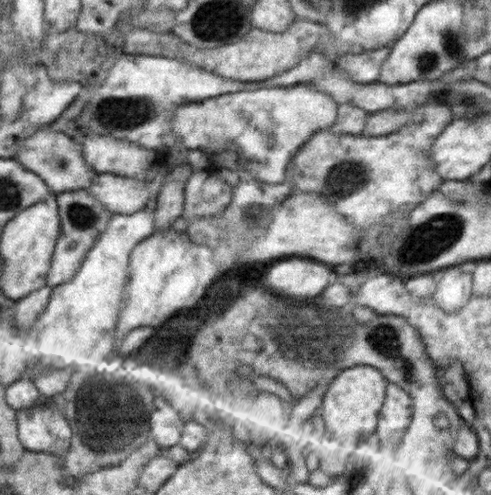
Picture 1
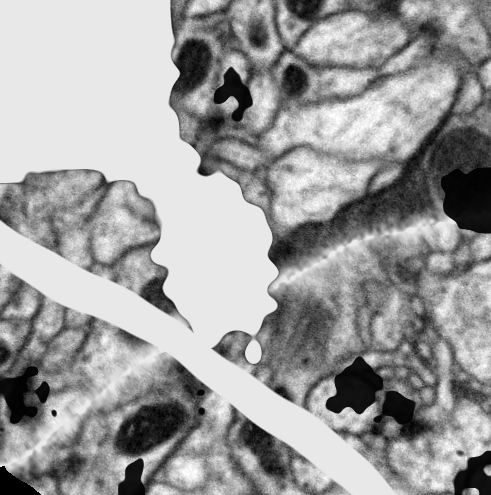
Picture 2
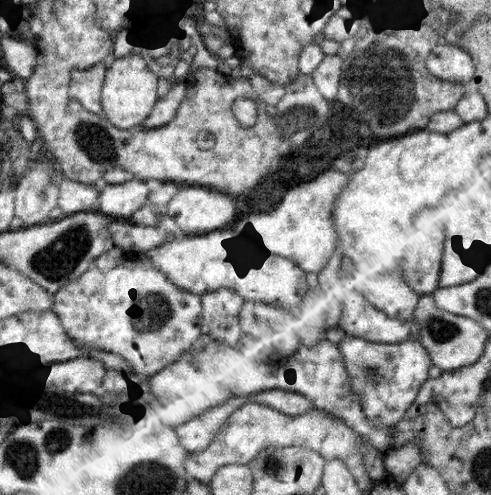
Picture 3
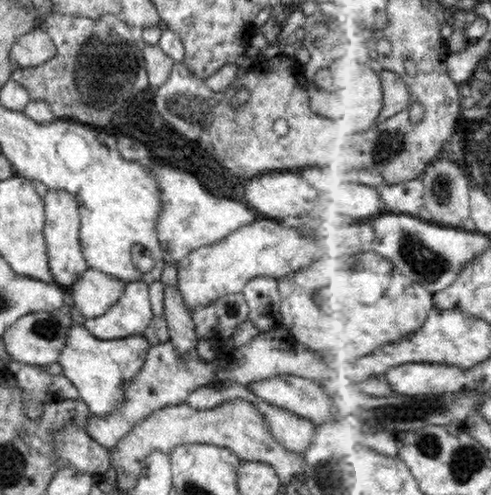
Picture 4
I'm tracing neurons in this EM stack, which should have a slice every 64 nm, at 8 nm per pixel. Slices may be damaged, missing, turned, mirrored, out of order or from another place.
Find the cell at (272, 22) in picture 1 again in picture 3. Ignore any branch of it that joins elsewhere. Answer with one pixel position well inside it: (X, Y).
(233, 485)

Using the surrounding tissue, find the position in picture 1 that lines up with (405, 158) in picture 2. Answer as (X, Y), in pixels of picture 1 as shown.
(110, 349)

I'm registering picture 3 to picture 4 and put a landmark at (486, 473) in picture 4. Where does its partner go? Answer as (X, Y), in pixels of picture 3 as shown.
(0, 470)

